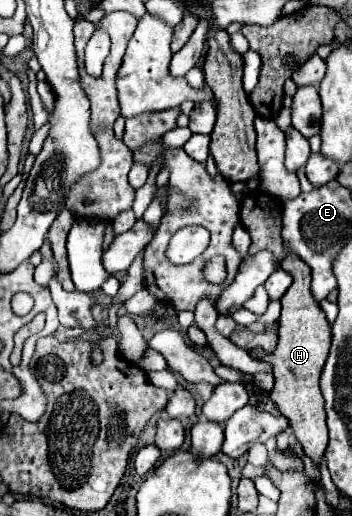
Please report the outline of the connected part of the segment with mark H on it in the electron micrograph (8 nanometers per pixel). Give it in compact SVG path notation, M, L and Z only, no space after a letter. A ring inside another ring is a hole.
M296 256L282 258L282 268L286 268L286 272L294 276L294 284L282 296L278 348L272 356L266 354L262 348L252 348L250 356L258 360L264 358L272 364L276 384L270 392L270 400L288 418L290 428L294 430L306 456L310 456L318 464L328 444L324 398L320 392L320 374L330 348L330 324L324 312L320 310L318 302L310 296L310 268Z

